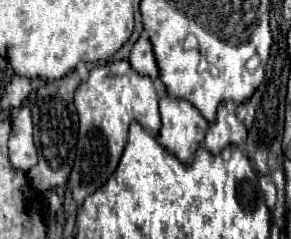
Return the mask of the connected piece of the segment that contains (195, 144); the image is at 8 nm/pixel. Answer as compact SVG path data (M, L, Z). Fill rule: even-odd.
M167 94L161 96L159 110L163 126L157 134L157 142L183 164L191 164L195 150L203 144L209 122L191 102L175 100Z

